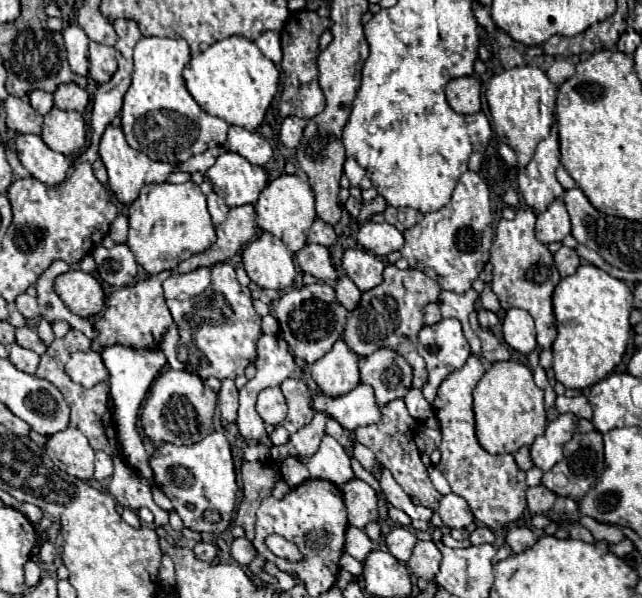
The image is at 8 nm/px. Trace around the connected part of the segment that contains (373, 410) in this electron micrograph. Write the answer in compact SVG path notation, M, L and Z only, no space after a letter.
M362 381L350 393L340 397L332 397L318 391L312 397L312 409L330 415L350 433L354 433L358 427L378 425L382 421L382 413L380 407L376 405L374 389Z

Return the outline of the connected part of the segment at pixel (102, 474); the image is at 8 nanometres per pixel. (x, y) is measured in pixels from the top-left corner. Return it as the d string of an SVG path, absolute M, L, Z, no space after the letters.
M96 451L96 473L94 473L94 479L96 481L104 481L112 473L114 473L112 457L108 453L104 453L104 451Z

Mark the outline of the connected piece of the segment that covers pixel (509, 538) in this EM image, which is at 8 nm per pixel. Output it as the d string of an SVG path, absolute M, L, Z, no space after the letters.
M512 527L506 533L506 543L510 545L510 549L514 553L520 553L520 551L524 551L536 543L536 535L528 527Z

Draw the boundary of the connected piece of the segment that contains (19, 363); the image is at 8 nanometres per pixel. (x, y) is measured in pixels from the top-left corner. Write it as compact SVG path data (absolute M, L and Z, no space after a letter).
M12 343L12 345L8 345L8 353L10 353L8 359L14 363L16 369L20 369L24 373L36 373L36 369L40 365L40 357L34 351Z

